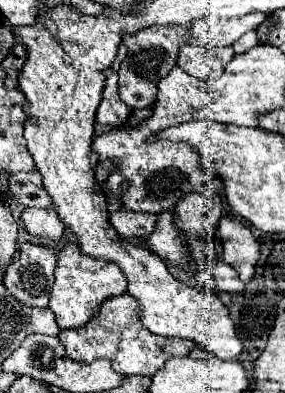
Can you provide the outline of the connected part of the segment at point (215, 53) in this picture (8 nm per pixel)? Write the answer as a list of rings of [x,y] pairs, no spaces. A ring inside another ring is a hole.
[[[185,44],[179,50],[177,66],[199,80],[211,80],[221,76],[225,66],[233,60],[235,52],[231,46],[225,48],[201,48]]]

